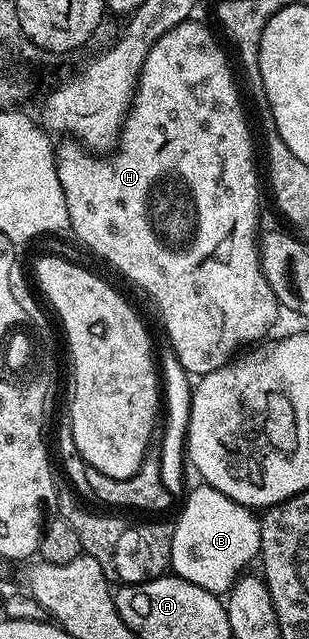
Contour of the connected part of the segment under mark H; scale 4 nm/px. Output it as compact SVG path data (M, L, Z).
M191 18L178 24L172 30L168 30L168 34L164 34L164 38L160 38L152 46L152 50L148 50L148 58L144 58L144 66L142 73L138 79L138 88L134 91L134 104L130 107L129 114L126 115L126 121L122 127L122 136L118 140L117 149L109 154L91 154L87 149L83 148L77 140L73 138L63 139L57 145L54 161L56 162L56 172L60 178L60 184L64 190L64 200L68 206L68 216L70 218L69 231L78 235L78 240L86 248L91 248L96 255L102 260L107 260L112 267L118 272L123 272L132 283L138 288L143 288L148 295L154 299L154 304L158 307L158 312L162 315L162 324L166 327L166 336L169 347L174 349L176 358L180 362L180 366L187 374L194 378L201 378L209 374L212 370L216 370L220 366L224 366L230 360L233 360L239 350L245 349L247 346L253 345L255 342L261 341L267 335L266 331L274 324L274 319L280 313L280 305L276 294L272 294L272 286L268 286L268 278L264 278L264 270L262 263L258 257L258 246L260 243L260 227L258 228L258 211L262 208L262 200L258 197L258 168L254 165L254 140L250 137L250 128L246 125L246 112L242 109L242 100L238 97L238 88L234 85L234 72L230 69L230 60L226 57L224 49L218 45L218 40L205 28L202 24L197 24L197 19Z

